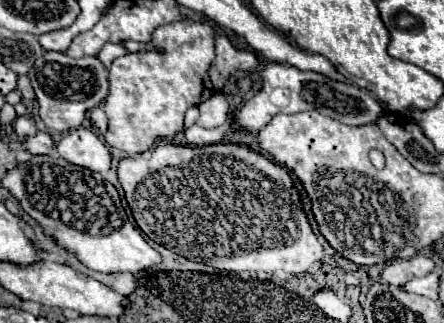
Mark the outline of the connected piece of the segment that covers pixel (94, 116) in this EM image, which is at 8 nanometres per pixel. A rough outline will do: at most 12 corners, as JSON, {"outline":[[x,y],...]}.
{"outline":[[100,106],[90,112],[92,124],[106,132],[108,118]]}

